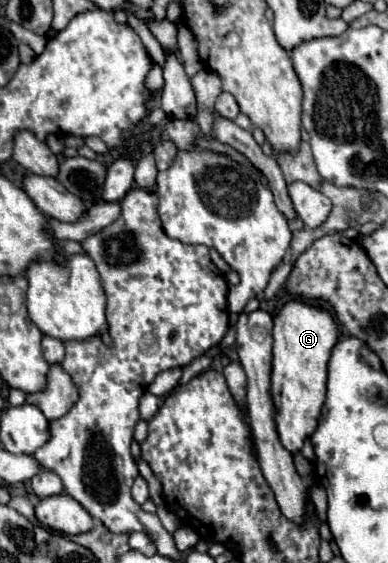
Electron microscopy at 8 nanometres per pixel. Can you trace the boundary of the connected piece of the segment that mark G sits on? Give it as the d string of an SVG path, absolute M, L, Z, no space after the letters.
M289 301L275 317L271 399L275 405L275 425L281 445L291 451L291 455L301 451L305 439L309 439L317 427L327 393L327 363L337 339L339 335L333 317L319 307Z

